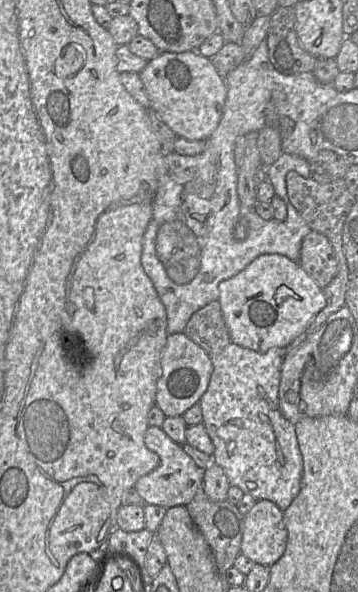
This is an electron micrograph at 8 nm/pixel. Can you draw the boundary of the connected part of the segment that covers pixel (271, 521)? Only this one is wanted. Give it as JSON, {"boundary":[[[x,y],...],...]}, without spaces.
{"boundary":[[[259,500],[244,517],[240,554],[256,564],[272,566],[284,554],[284,512],[272,501]]]}

